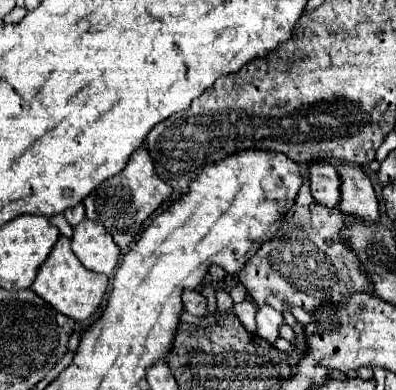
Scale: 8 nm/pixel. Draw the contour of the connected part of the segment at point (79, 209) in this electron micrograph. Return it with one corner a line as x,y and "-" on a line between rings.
79,203
79,205
71,207
71,209
67,209
63,215
65,215
65,219
69,221
69,225
75,227
75,225
79,225
79,223
85,219
85,209
83,209
83,205

